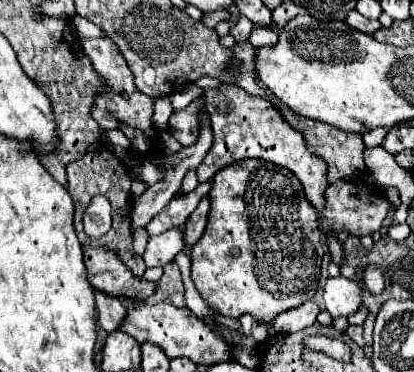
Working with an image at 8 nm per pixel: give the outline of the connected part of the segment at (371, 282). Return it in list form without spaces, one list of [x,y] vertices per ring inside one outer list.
[[[377,266],[365,268],[363,280],[365,280],[365,286],[367,286],[367,290],[369,290],[371,294],[379,294],[379,292],[385,288],[385,284],[383,284],[383,274],[381,274],[381,270],[377,270]]]

